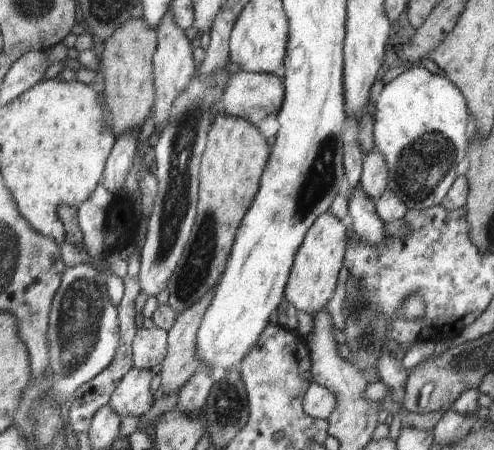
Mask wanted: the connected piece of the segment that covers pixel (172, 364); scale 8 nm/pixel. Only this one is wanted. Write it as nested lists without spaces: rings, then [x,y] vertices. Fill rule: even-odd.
[[[208,291],[200,301],[194,303],[192,307],[188,307],[186,311],[182,311],[175,317],[174,325],[172,329],[167,331],[167,352],[164,361],[160,364],[158,373],[162,377],[162,385],[160,386],[159,394],[172,395],[172,393],[178,393],[184,383],[194,375],[195,371],[202,366],[200,359],[198,359],[198,343],[197,333],[200,329],[200,323],[202,323],[202,317],[206,313],[206,309],[212,301],[214,291]]]

